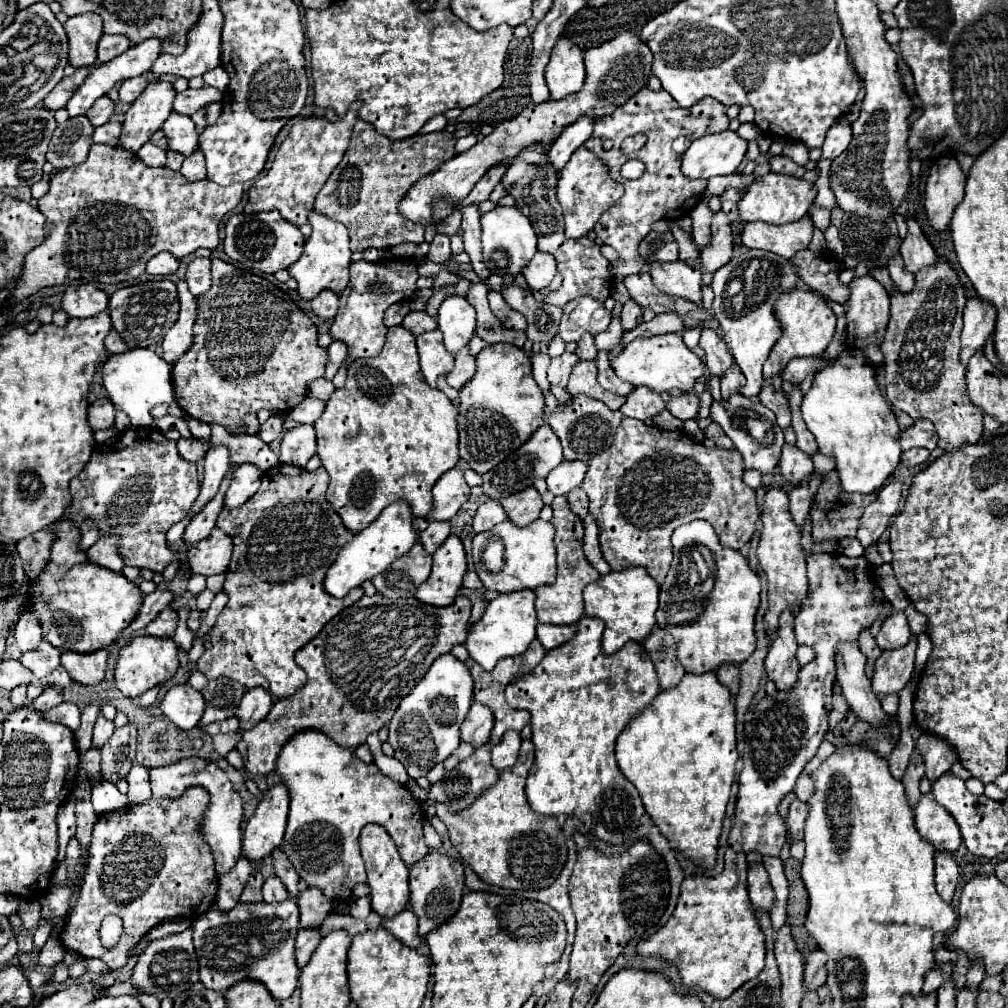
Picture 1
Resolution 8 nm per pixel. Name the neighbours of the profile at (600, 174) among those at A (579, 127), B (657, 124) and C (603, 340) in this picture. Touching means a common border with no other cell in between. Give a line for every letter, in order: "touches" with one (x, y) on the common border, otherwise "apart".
A: touches (570, 157)
B: touches (611, 177)
C: apart

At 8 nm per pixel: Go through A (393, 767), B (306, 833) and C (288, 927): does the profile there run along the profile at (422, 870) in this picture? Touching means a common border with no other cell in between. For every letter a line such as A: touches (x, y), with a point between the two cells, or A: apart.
A: apart
B: touches (421, 859)
C: apart

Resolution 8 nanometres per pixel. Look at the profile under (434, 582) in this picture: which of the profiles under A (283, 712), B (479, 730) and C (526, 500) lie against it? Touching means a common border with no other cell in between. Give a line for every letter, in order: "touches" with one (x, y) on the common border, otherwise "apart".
A: touches (436, 605)
B: apart
C: apart

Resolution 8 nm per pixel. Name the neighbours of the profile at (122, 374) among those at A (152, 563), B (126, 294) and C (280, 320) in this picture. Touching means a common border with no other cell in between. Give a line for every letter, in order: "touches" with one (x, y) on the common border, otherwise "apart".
A: touches (139, 428)
B: touches (141, 347)
C: touches (172, 382)

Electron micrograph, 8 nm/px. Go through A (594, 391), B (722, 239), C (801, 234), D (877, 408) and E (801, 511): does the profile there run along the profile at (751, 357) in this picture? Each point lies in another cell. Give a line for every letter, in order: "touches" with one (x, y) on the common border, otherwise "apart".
A: apart
B: touches (725, 263)
C: touches (767, 251)
D: apart
E: apart

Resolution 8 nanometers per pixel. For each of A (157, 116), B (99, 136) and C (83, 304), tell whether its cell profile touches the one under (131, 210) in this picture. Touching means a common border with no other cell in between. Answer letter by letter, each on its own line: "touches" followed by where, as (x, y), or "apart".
A: touches (126, 149)
B: touches (105, 144)
C: touches (85, 282)

